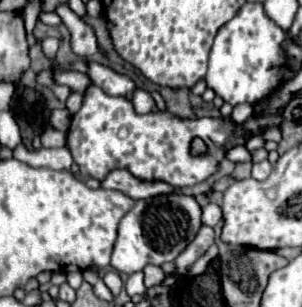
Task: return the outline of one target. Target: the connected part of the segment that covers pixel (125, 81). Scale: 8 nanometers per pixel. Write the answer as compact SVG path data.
M88 62L88 66L90 66L90 72L88 72L90 80L94 84L98 84L106 94L110 94L110 96L128 96L136 90L136 84L132 82L132 78L128 78L124 74L118 74L112 68L102 66L98 62Z

